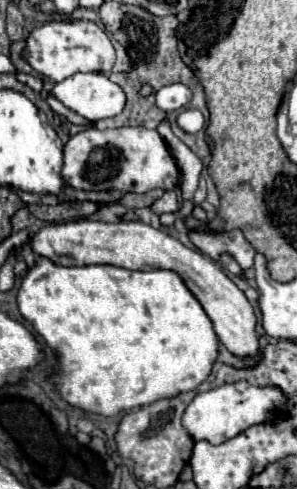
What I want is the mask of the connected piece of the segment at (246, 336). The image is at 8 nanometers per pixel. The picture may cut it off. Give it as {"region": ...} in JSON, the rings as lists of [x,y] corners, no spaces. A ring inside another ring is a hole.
{"region":[[[82,219],[82,221],[62,223],[62,225],[46,225],[44,229],[40,229],[38,233],[32,235],[32,249],[34,249],[34,255],[44,255],[52,263],[56,263],[56,265],[96,265],[96,263],[108,263],[108,265],[116,265],[116,267],[124,267],[124,269],[132,269],[132,271],[172,269],[174,273],[178,273],[182,277],[182,281],[186,283],[186,287],[198,299],[198,303],[202,305],[202,309],[210,317],[220,343],[224,343],[230,353],[240,355],[240,357],[242,355],[254,355],[254,353],[258,353],[258,335],[254,331],[254,327],[256,327],[256,315],[254,315],[252,305],[248,303],[246,295],[208,257],[204,257],[202,253],[198,253],[194,249],[184,247],[178,239],[166,235],[160,229],[154,229],[154,227],[150,227],[150,225],[142,223],[142,221],[98,223],[98,221],[86,221],[86,219]]]}

